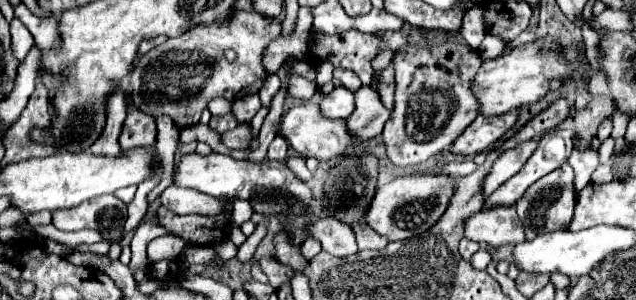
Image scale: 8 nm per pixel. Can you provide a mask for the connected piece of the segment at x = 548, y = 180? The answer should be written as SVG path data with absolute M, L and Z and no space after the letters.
M562 165L560 169L554 169L552 173L544 175L540 181L532 183L524 197L516 201L518 217L524 225L526 239L534 239L540 233L550 233L556 229L564 229L572 221L572 209L576 203L576 191L574 191L574 171L570 165Z

